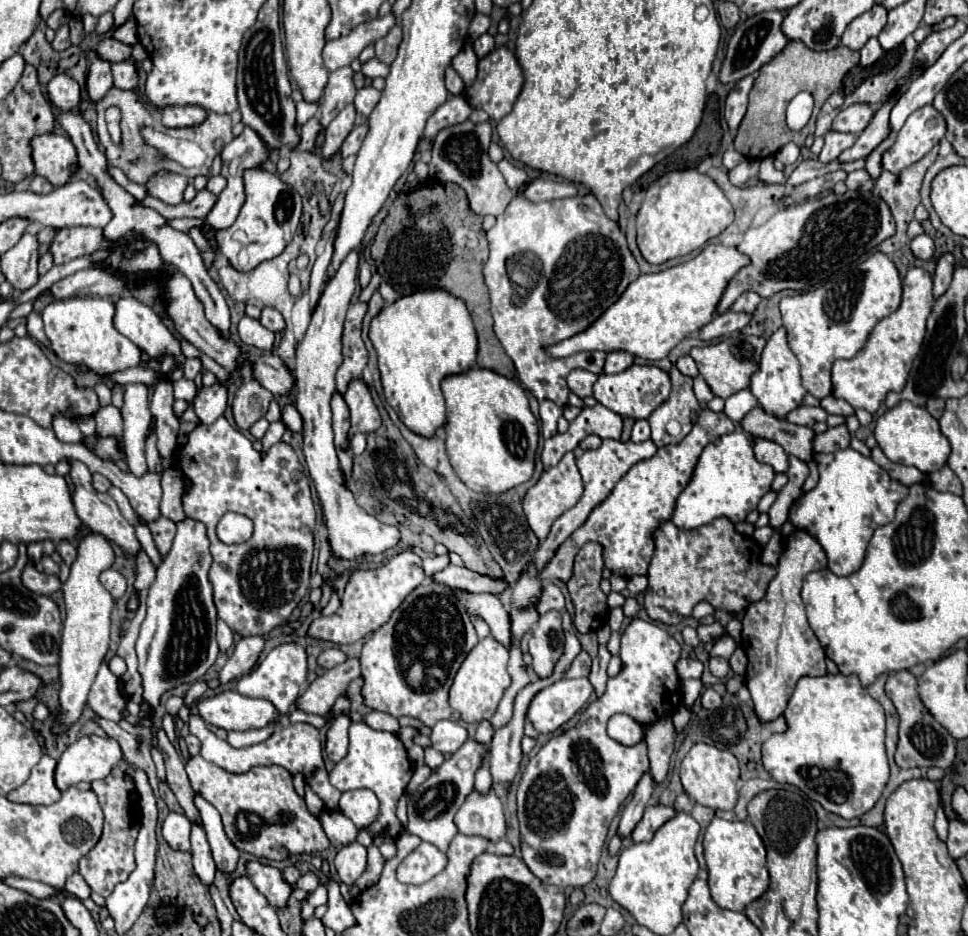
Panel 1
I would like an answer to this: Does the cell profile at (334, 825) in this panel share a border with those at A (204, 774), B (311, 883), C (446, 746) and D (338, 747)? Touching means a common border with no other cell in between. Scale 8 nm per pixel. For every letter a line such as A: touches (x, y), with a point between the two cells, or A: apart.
A: touches (324, 831)
B: apart
C: apart
D: apart

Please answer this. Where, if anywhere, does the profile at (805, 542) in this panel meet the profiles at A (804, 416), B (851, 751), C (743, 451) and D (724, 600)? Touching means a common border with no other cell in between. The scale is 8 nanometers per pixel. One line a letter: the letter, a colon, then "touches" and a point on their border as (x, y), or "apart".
A: apart
B: touches (796, 685)
C: apart
D: touches (763, 596)

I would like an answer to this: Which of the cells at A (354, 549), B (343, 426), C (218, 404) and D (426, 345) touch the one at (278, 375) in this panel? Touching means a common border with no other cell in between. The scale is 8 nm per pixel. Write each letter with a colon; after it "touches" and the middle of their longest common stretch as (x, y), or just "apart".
A: touches (294, 376)
B: apart
C: apart
D: apart

